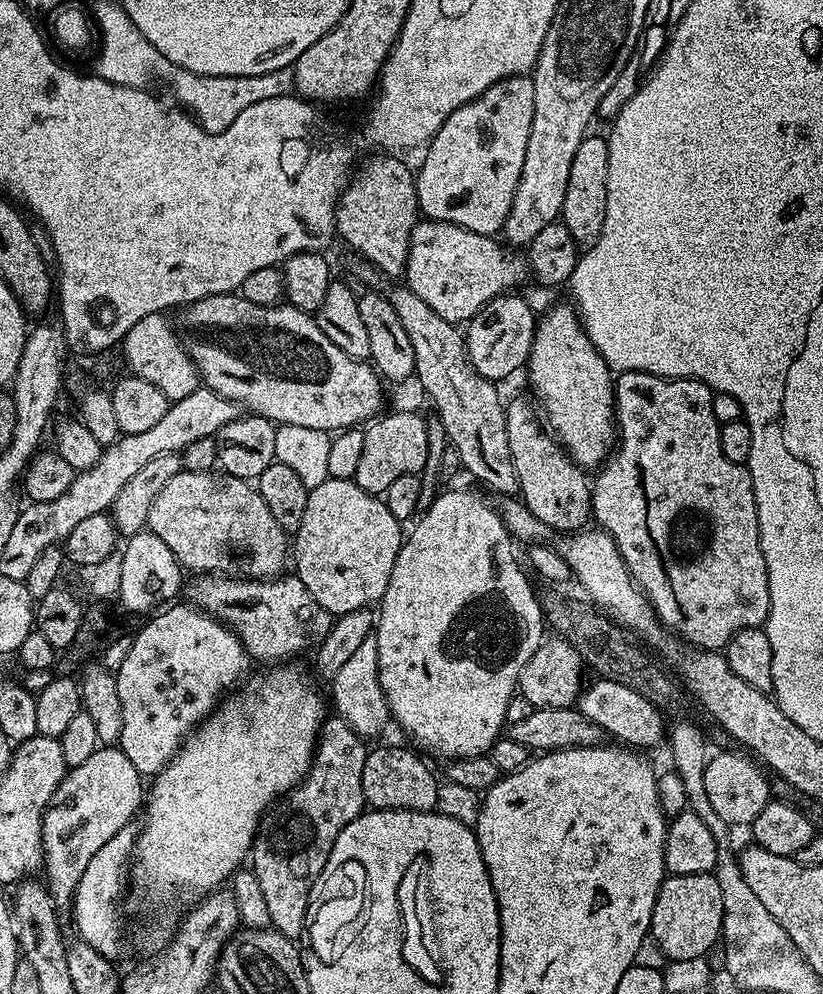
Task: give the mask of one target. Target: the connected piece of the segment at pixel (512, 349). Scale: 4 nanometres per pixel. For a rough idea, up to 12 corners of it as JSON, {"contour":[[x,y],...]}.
{"contour":[[496,296],[467,321],[469,362],[501,382],[528,363],[537,313]]}

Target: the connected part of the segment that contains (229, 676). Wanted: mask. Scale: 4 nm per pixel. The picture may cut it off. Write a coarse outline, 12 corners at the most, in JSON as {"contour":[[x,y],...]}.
{"contour":[[193,605],[153,615],[115,673],[118,746],[142,776],[245,679]]}

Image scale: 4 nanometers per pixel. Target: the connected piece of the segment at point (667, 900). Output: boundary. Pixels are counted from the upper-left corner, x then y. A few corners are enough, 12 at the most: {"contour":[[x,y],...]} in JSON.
{"contour":[[669,875],[651,939],[669,961],[707,957],[722,936],[715,875]]}

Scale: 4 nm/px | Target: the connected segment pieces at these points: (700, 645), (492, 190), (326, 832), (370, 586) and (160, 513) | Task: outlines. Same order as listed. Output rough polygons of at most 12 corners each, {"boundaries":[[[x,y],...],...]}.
{"boundaries":[[[621,372],[591,481],[696,650],[768,619],[752,475],[711,388]],[[531,75],[466,102],[415,169],[427,219],[501,231],[534,122]],[[341,716],[260,817],[250,868],[271,927],[305,935],[310,890],[365,811],[369,749]],[[308,493],[295,575],[333,617],[375,605],[405,538],[379,495]],[[181,470],[146,525],[192,574],[271,580],[290,540],[249,481]]]}

